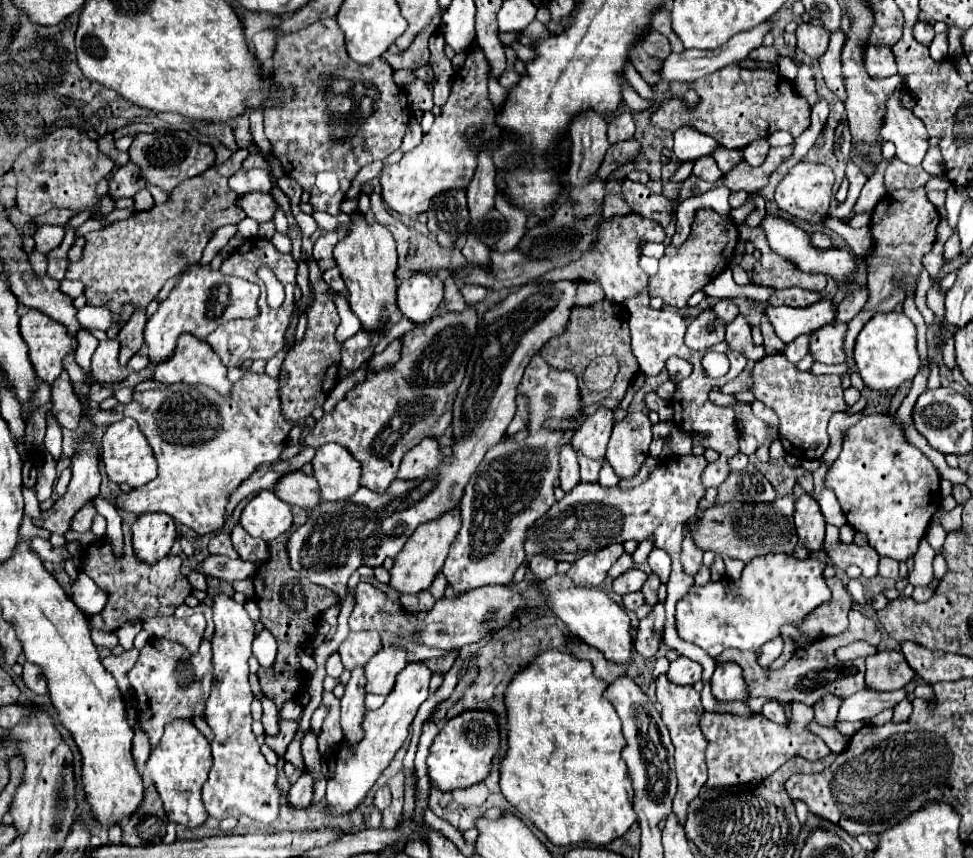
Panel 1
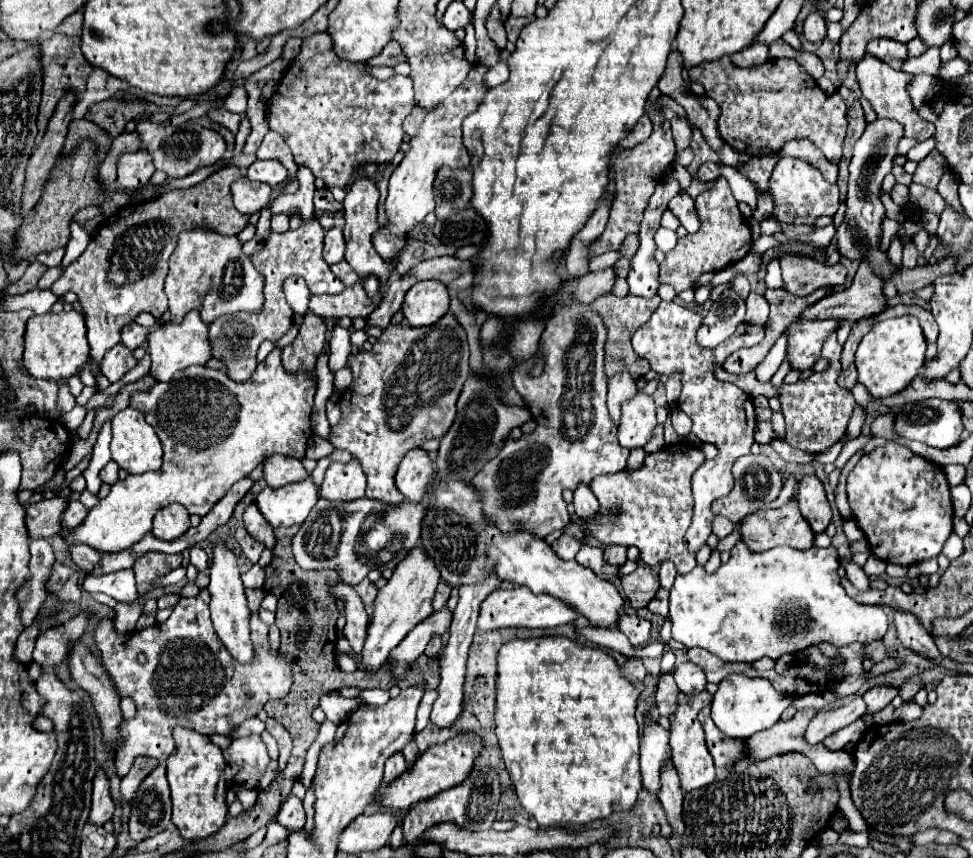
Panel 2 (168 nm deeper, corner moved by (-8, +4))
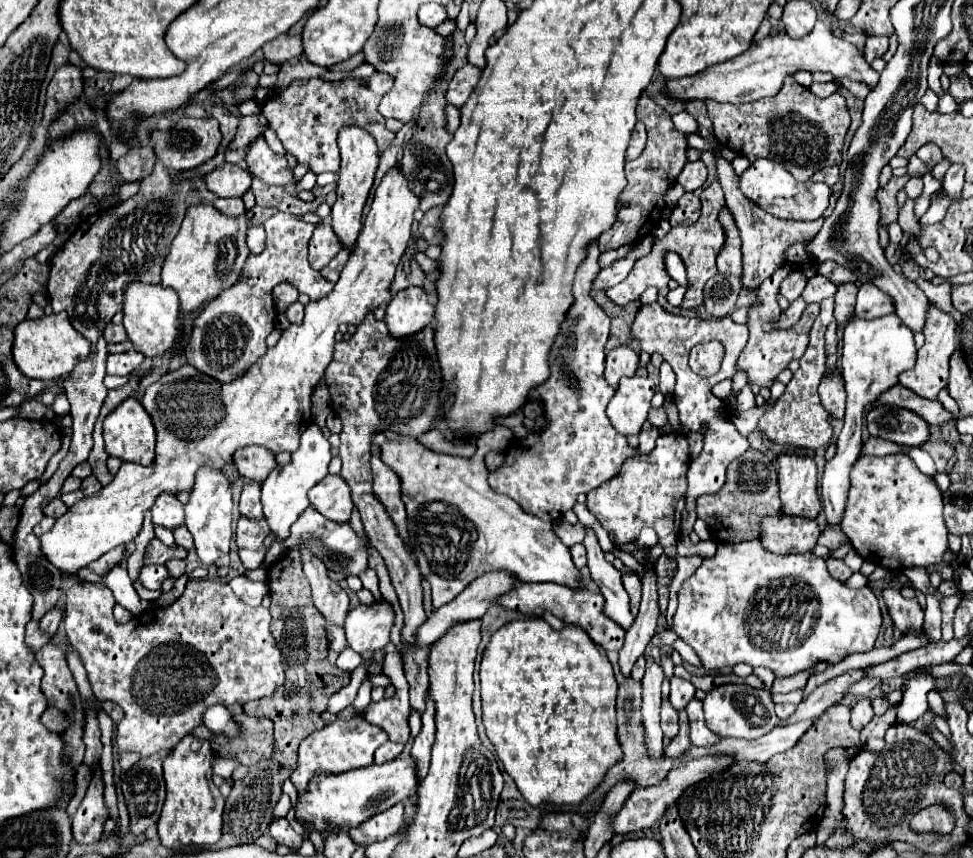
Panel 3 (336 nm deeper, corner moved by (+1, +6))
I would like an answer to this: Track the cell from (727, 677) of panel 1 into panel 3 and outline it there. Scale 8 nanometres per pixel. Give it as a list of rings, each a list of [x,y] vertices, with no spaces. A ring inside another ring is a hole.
[[[725,684],[719,686],[711,692],[707,692],[707,698],[703,700],[703,710],[705,710],[705,724],[711,732],[715,732],[721,738],[745,738],[745,740],[755,740],[767,732],[771,732],[779,718],[775,716],[773,710],[773,700],[769,690],[755,690],[749,686],[735,686],[735,684]]]

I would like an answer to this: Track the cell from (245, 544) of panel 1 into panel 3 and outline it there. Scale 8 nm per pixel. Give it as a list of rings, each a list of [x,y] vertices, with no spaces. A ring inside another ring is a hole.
[[[249,482],[243,486],[243,492],[241,492],[241,502],[239,502],[239,510],[241,514],[245,516],[251,516],[251,518],[261,518],[263,512],[261,512],[261,484],[259,482]]]

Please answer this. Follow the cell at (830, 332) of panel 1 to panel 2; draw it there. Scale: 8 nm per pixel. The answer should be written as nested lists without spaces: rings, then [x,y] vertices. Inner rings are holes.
[[[838,320],[804,322],[788,328],[788,358],[792,368],[808,370],[822,354],[824,340],[840,328]]]

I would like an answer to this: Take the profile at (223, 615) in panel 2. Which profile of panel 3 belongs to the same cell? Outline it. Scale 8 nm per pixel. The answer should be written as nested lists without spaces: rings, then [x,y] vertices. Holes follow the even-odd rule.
[[[201,466],[195,474],[195,484],[185,506],[185,526],[193,534],[195,550],[203,564],[215,564],[219,556],[229,552],[231,542],[231,518],[233,518],[233,500],[231,500],[231,480],[225,472]]]

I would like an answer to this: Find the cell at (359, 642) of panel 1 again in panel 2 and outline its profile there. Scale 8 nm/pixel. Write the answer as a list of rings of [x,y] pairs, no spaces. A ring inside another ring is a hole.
[[[338,582],[338,586],[334,588],[334,596],[336,598],[344,598],[344,606],[346,606],[346,626],[344,626],[344,636],[350,642],[352,650],[356,654],[362,652],[362,646],[366,642],[366,632],[368,632],[368,614],[364,610],[364,604],[360,600],[360,596],[356,594],[354,588],[344,586],[342,582]]]

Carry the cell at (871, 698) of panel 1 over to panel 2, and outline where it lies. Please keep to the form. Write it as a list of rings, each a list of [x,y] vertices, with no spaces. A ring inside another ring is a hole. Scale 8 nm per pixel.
[[[856,694],[852,700],[846,700],[846,704],[834,706],[830,710],[820,710],[812,718],[812,722],[806,730],[806,742],[810,742],[810,744],[822,742],[828,734],[834,734],[836,730],[862,718],[866,714],[866,710],[868,710],[866,702],[860,694]]]

